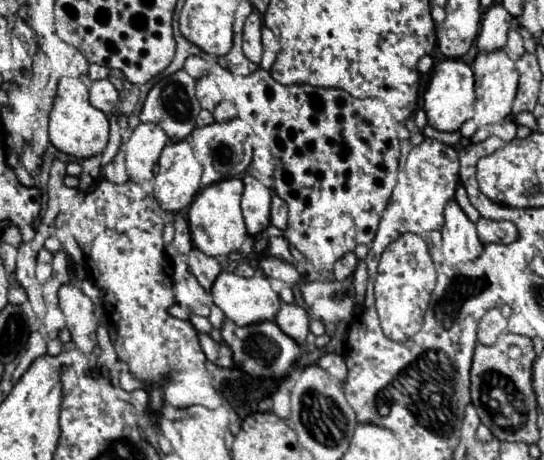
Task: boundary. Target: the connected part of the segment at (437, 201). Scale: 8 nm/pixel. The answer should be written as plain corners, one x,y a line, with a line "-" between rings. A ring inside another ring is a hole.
426,138
422,144
411,148
404,162
403,168
398,165
397,183
390,202
394,202
396,212
402,214
408,232
418,234
424,240
430,237
432,230
440,230
442,234
444,204
454,196
459,181
458,152
440,140

